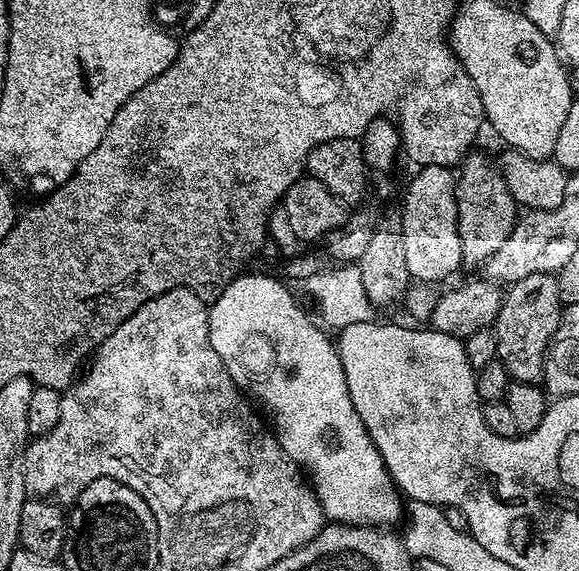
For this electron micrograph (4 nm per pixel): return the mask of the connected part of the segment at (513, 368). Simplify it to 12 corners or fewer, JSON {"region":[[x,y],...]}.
{"region":[[554,273],[508,285],[491,327],[514,381],[537,384],[561,324]]}

